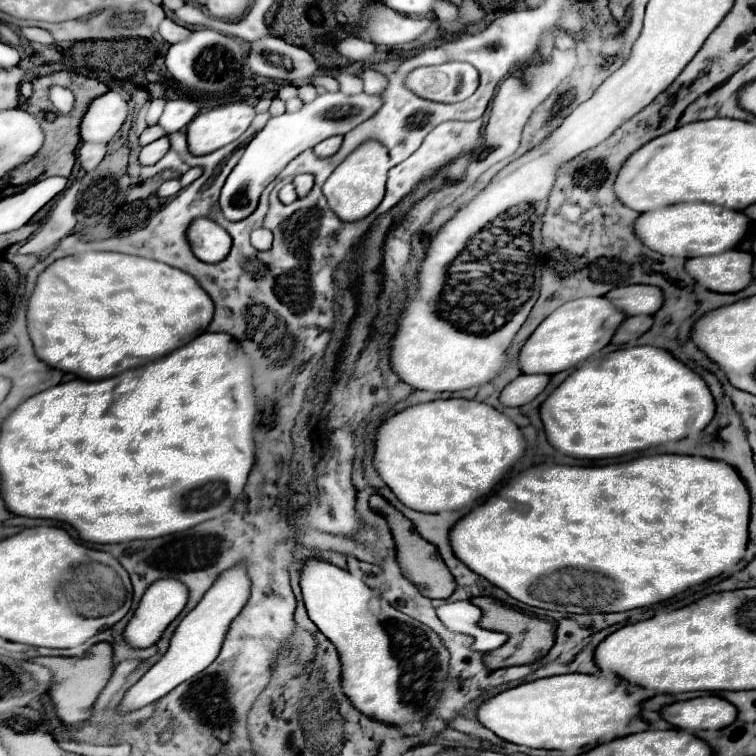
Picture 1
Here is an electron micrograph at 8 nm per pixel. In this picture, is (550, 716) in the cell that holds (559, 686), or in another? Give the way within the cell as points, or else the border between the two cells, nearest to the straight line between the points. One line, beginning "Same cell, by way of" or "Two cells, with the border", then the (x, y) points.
Same cell, by way of (545, 700)

